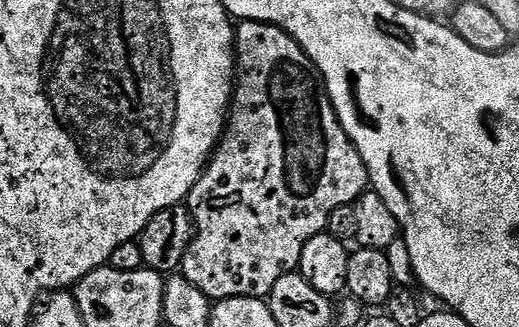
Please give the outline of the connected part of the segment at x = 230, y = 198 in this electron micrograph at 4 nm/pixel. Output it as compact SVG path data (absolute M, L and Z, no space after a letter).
M261 20L239 21L235 25L235 30L236 75L230 111L227 113L224 125L224 135L220 137L220 142L209 159L208 167L200 173L200 180L192 187L192 193L188 195L186 201L188 209L192 212L196 235L193 236L192 245L184 259L182 275L190 282L194 282L194 286L198 286L198 290L202 290L202 294L206 294L213 302L239 296L267 298L270 290L274 290L275 284L278 283L278 278L299 269L306 242L310 242L310 238L327 229L330 214L334 214L338 206L355 205L370 188L368 167L362 162L362 154L358 154L356 143L348 137L346 130L341 126L340 119L336 117L336 111L328 97L324 77L320 75L311 58L302 50L302 46L298 46L294 37L281 30L276 24L267 24Z

